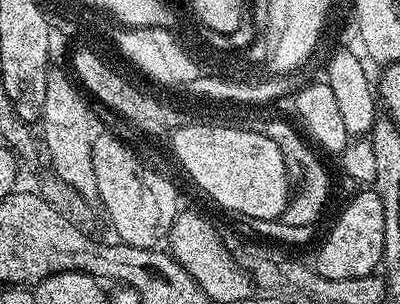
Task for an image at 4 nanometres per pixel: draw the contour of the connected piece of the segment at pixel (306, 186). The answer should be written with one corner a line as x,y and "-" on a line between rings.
260,120
254,124
254,128
266,138
270,138
274,146
278,146
278,150
282,150
282,162
286,166
290,195
279,221
287,226
319,225
320,215
328,204
328,172
324,169
323,162
315,156
317,153
313,145
284,120

